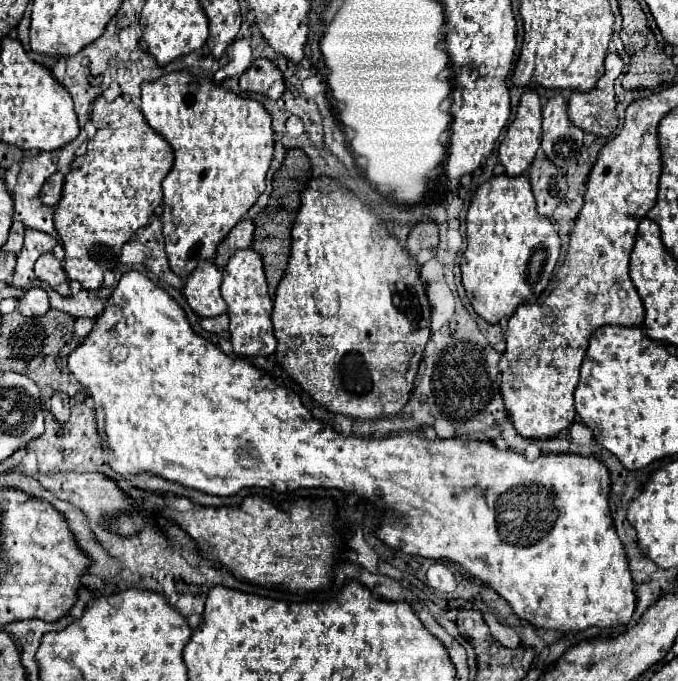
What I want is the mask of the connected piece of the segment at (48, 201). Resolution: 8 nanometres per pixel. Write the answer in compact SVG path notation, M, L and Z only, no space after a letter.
M55 172L41 188L41 194L39 194L41 202L45 206L55 206L61 198L61 188L63 188L63 172Z

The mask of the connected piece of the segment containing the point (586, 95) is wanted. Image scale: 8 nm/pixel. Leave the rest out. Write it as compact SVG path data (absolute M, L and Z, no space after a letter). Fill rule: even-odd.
M607 52L605 74L601 82L589 92L571 92L569 96L569 118L575 126L595 136L609 136L617 128L615 112L615 90L613 84L623 70L623 58L617 52Z

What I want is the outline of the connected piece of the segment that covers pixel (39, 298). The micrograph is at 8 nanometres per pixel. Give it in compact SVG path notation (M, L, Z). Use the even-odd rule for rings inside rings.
M29 288L23 298L19 298L17 310L25 316L43 316L49 310L49 298L43 288Z

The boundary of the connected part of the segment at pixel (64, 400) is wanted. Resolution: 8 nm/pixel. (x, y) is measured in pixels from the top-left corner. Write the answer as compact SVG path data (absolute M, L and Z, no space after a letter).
M55 392L49 400L49 410L53 412L53 416L59 420L59 422L67 422L69 420L69 396L63 394L63 392Z

